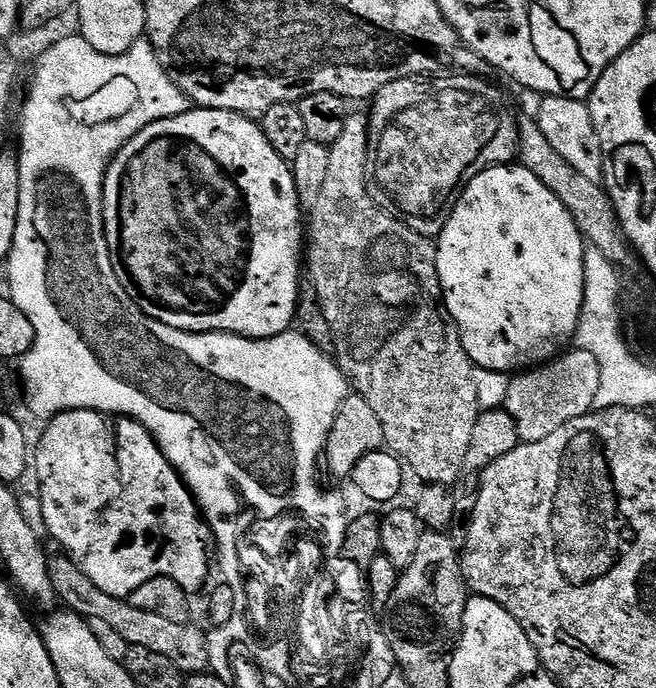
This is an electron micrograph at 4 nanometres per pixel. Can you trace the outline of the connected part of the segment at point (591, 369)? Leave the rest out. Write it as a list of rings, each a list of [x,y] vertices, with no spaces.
[[[568,350],[547,364],[513,375],[502,408],[523,443],[542,442],[542,438],[566,426],[566,422],[574,422],[574,418],[582,418],[587,412],[593,411],[599,381],[600,371],[594,354]]]

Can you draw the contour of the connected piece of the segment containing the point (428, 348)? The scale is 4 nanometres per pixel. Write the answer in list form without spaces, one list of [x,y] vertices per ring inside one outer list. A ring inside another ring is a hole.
[[[349,115],[342,135],[329,147],[330,162],[326,169],[326,178],[322,191],[318,194],[318,202],[310,205],[312,217],[308,220],[308,240],[306,236],[306,272],[312,275],[312,284],[316,287],[316,300],[320,303],[320,312],[332,331],[332,344],[336,347],[334,359],[340,365],[341,372],[348,377],[349,385],[355,395],[363,396],[370,402],[370,410],[378,414],[378,422],[382,422],[384,431],[383,443],[410,469],[424,484],[455,485],[460,471],[468,464],[470,438],[474,438],[474,426],[482,419],[482,411],[478,402],[478,392],[474,384],[475,367],[466,354],[460,341],[460,331],[452,323],[443,303],[440,290],[440,279],[436,273],[436,244],[429,237],[420,236],[410,226],[403,224],[396,216],[391,216],[387,210],[380,208],[378,202],[368,191],[370,165],[368,162],[368,116]]]

